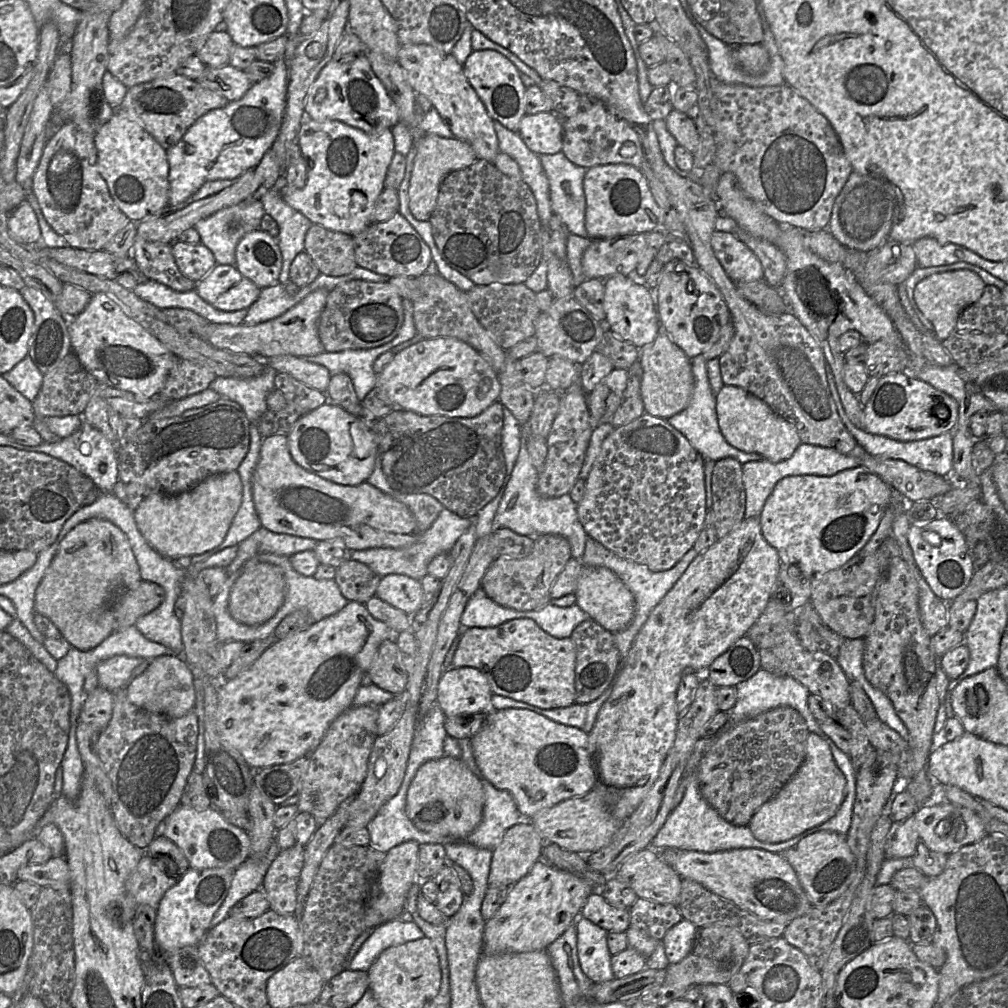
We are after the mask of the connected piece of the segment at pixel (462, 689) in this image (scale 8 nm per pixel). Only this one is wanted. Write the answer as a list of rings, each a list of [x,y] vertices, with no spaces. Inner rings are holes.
[[[450,667],[438,683],[437,704],[445,717],[470,715],[491,709],[493,693],[486,677],[473,667]]]

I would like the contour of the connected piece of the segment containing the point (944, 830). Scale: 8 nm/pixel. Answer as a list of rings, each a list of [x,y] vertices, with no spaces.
[[[952,803],[922,806],[906,820],[900,823],[893,822],[891,827],[892,830],[888,832],[888,842],[885,845],[885,859],[912,858],[917,852],[918,845],[923,845],[930,851],[949,855],[961,847],[977,842],[988,835],[983,822],[973,811],[958,807]]]

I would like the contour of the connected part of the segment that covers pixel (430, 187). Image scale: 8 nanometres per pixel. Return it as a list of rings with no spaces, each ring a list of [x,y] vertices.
[[[434,134],[423,135],[416,144],[416,155],[408,189],[409,210],[415,219],[428,221],[435,206],[440,184],[452,171],[475,162],[477,156],[471,145],[457,137],[444,138]]]

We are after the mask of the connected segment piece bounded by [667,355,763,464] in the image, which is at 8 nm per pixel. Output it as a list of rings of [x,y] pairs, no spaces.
[[[698,355],[690,358],[690,363],[694,377],[694,389],[691,400],[684,410],[668,418],[667,422],[684,435],[704,459],[717,461],[722,458],[731,457],[736,459],[740,464],[763,459],[761,455],[741,451],[731,446],[725,440],[717,421],[716,394],[712,392],[709,384],[706,360],[701,355]]]

